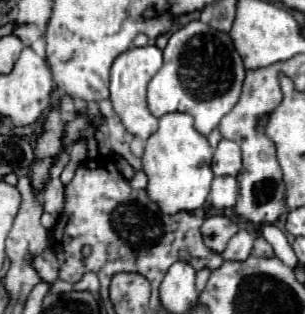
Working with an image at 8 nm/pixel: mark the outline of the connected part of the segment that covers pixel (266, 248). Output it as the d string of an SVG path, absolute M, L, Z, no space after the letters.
M259 237L259 239L255 241L251 255L255 255L255 257L275 257L273 247L271 247L271 245L269 245L269 243L267 243L263 237Z

